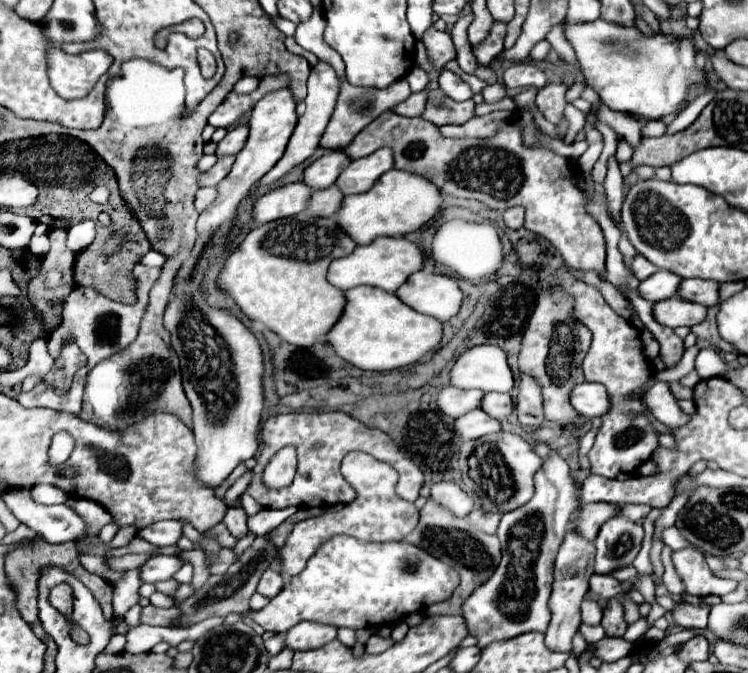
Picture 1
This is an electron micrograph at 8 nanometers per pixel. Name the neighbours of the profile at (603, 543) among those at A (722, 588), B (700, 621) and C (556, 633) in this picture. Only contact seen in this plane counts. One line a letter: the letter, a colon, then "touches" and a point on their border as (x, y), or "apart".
A: apart
B: apart
C: touches (594, 557)

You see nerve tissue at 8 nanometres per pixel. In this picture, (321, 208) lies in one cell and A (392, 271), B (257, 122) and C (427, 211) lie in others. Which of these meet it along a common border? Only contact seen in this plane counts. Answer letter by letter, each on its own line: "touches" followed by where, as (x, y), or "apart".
A: apart
B: apart
C: touches (341, 205)

